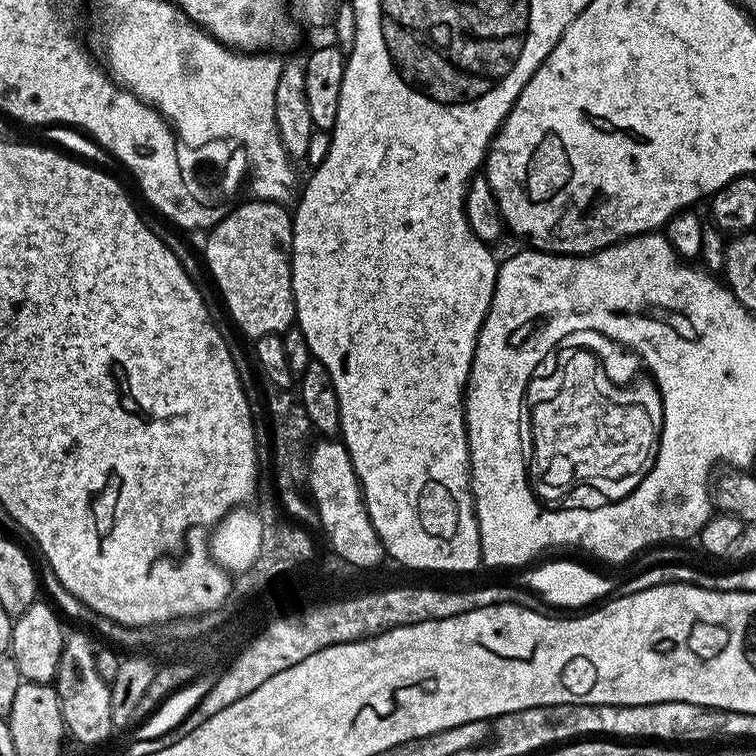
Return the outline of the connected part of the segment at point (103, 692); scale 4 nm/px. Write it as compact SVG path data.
M83 631L76 632L67 637L64 642L64 649L60 655L60 665L56 671L54 687L60 699L60 709L64 719L64 727L67 735L72 736L80 744L100 744L108 735L114 732L112 719L110 718L110 690L106 681L98 678L98 672L94 670L94 644L91 644Z

